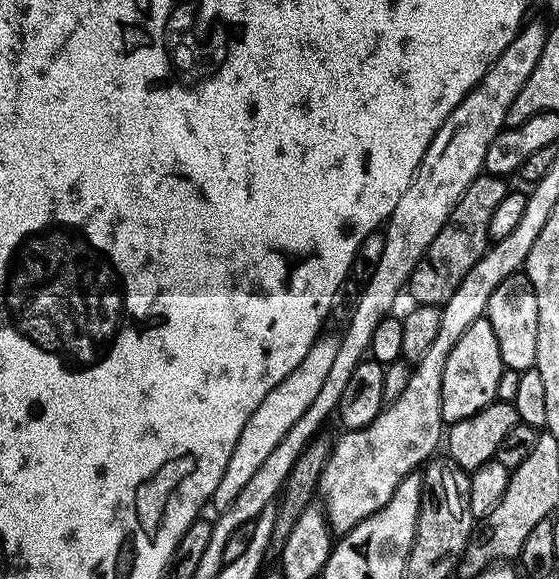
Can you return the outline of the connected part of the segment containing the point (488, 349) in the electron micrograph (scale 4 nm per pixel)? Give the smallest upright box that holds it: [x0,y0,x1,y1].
[441,317,506,425]

